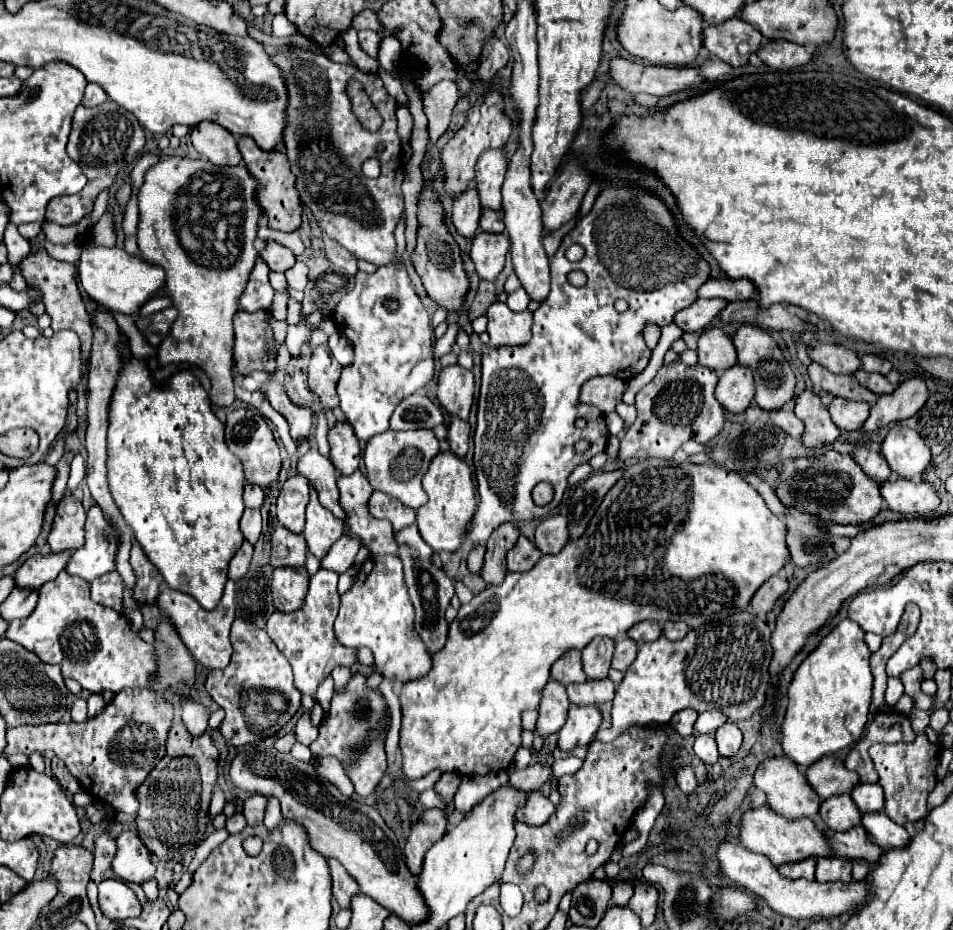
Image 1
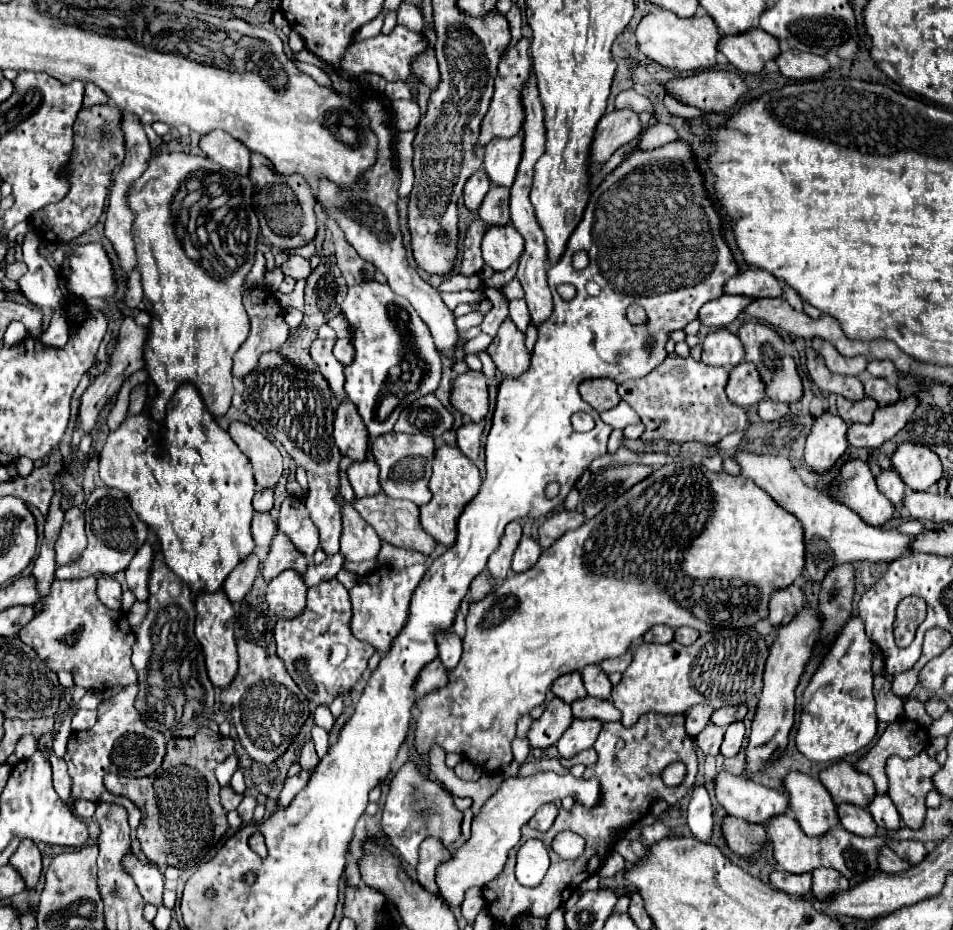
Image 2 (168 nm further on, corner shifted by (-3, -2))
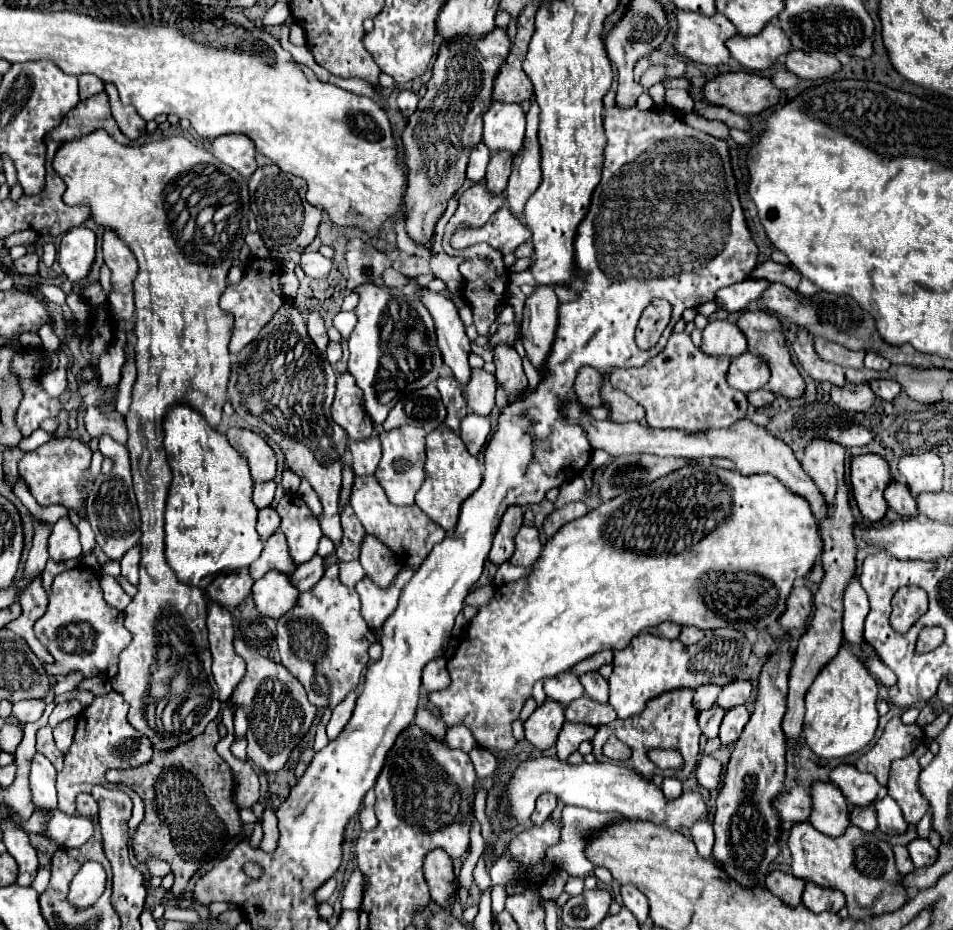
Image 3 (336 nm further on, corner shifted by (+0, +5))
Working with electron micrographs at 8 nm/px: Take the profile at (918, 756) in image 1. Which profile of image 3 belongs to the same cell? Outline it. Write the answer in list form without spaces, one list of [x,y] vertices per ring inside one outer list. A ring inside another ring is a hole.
[[[918,753],[892,761],[888,795],[892,795],[894,801],[900,805],[906,823],[914,823],[914,825],[928,811],[928,801],[918,791],[918,775],[920,775]]]

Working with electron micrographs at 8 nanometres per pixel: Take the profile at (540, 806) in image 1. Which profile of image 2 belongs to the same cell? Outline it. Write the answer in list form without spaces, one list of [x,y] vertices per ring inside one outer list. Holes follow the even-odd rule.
[[[543,804],[543,806],[535,812],[535,816],[533,816],[533,820],[529,822],[529,826],[535,828],[535,830],[545,832],[545,830],[549,830],[551,824],[555,822],[557,812],[559,812],[559,806],[557,806],[557,804]]]

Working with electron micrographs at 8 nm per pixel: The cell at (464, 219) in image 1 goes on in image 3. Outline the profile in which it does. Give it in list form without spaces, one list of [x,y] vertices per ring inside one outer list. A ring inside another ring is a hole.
[[[480,143],[472,149],[470,153],[470,163],[468,163],[468,171],[466,171],[466,177],[474,183],[482,181],[484,175],[486,175],[486,165],[488,165],[488,159],[490,159],[490,149]]]

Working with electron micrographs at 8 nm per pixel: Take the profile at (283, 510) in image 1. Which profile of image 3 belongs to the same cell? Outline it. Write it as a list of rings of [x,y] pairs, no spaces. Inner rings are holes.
[[[286,493],[280,499],[276,511],[282,517],[280,531],[288,539],[292,561],[302,565],[304,561],[312,559],[318,551],[322,531],[318,519],[312,515],[308,505],[304,505],[302,497],[298,493]]]

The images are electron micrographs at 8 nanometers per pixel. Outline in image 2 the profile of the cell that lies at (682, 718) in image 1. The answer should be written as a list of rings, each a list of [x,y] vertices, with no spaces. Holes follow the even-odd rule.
[[[697,704],[695,708],[691,708],[687,712],[687,722],[685,722],[685,728],[687,728],[687,734],[691,738],[695,738],[707,724],[709,724],[709,716],[711,716],[713,708],[711,706],[703,706],[703,704]]]

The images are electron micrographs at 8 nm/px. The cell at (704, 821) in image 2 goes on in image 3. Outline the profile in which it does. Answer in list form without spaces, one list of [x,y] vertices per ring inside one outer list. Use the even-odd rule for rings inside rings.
[[[698,821],[692,829],[690,829],[692,837],[694,837],[694,845],[700,853],[700,857],[710,859],[712,857],[712,845],[714,845],[714,833],[712,833],[712,825],[708,821]]]

